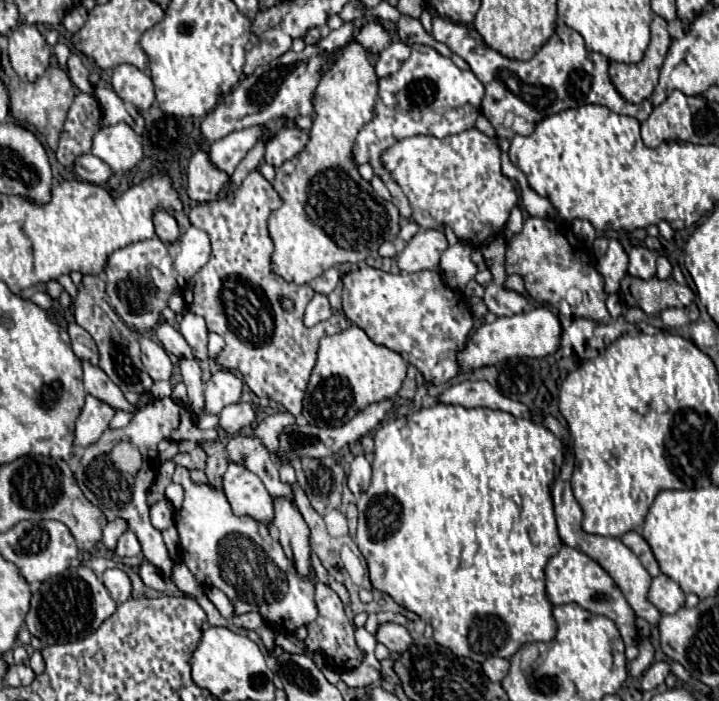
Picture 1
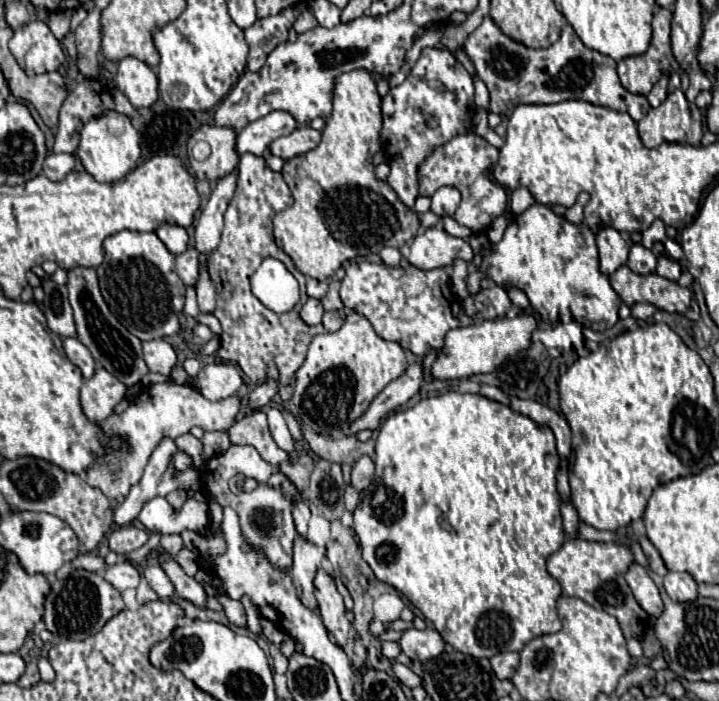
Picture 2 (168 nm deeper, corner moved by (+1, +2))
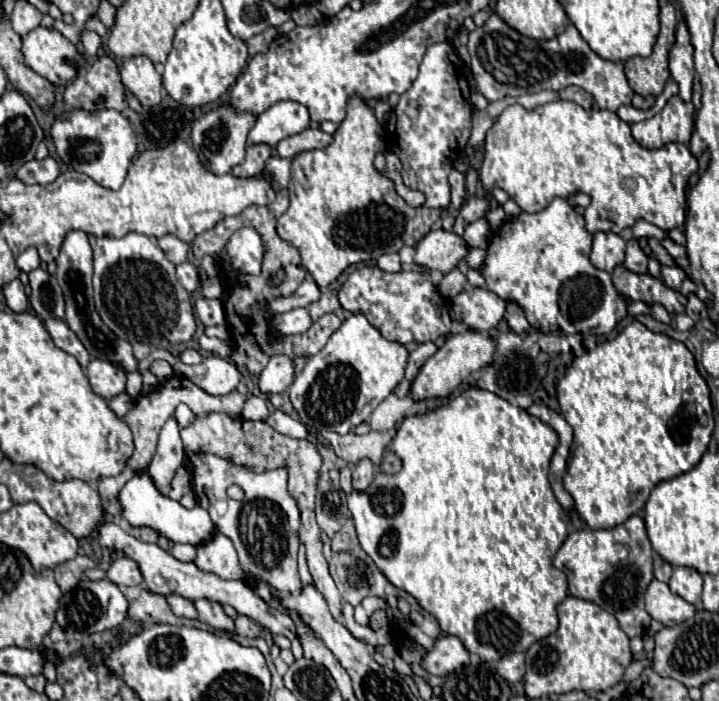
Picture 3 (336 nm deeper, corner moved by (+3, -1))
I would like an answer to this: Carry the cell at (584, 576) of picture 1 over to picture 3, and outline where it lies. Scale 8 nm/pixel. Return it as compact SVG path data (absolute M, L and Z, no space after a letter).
M630 516L624 524L610 530L574 530L554 556L554 566L568 578L568 590L572 596L590 600L602 610L610 612L620 628L630 636L642 636L650 626L650 616L644 610L644 588L652 576L652 546L646 536L644 520Z

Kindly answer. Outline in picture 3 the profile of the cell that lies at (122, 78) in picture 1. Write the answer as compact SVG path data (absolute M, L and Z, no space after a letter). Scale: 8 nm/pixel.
M146 56L124 60L120 68L120 80L128 92L132 92L144 108L160 104L162 98L162 76Z

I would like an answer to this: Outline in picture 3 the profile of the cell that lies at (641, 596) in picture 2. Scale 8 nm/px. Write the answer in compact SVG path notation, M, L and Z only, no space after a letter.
M652 580L646 588L646 612L664 626L680 624L694 614L694 606L672 594L666 582Z

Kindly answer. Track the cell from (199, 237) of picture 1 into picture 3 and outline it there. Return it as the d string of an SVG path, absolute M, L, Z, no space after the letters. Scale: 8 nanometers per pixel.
M182 262L176 266L176 276L180 280L180 284L188 290L188 292L194 292L200 284L200 272L198 268L192 264L192 262Z

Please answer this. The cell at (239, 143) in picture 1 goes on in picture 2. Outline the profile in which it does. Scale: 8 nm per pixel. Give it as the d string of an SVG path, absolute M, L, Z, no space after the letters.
M272 111L266 117L252 121L248 127L244 127L238 133L236 149L238 149L238 153L262 155L274 139L278 139L282 135L290 135L296 127L298 127L298 123L288 111Z

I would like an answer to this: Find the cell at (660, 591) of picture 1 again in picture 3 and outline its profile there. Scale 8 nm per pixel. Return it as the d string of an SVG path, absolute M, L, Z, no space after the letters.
M674 568L668 582L672 592L690 604L696 604L702 596L702 576L692 568Z

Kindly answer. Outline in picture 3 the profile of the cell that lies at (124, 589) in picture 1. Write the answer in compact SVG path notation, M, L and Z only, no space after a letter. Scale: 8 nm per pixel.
M120 556L116 558L110 568L108 568L108 578L120 586L120 588L126 588L126 586L138 586L142 584L142 574L140 574L140 568L138 564L128 558L128 556Z

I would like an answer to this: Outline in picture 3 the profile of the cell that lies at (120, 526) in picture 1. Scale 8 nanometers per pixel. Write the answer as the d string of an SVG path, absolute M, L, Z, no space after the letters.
M170 418L164 428L160 430L160 440L158 440L158 448L152 456L152 462L148 466L148 476L152 476L152 482L156 484L158 490L170 486L176 468L184 462L184 446L178 434L178 426L176 420Z

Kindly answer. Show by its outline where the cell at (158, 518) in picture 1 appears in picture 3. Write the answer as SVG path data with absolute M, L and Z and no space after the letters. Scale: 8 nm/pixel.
M146 472L136 474L120 492L118 496L120 504L122 504L122 516L132 524L132 526L148 526L152 530L156 530L158 534L162 534L164 538L172 540L172 542L184 542L184 544L204 544L212 538L216 526L212 524L208 510L194 506L194 508L184 508L180 502L160 494L156 490L156 486L152 484L152 480L148 478Z

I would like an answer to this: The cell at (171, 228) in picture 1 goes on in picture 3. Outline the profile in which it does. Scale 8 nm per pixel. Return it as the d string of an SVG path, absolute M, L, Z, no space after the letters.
M166 234L166 236L158 238L158 246L168 256L168 260L174 262L174 264L184 262L186 256L188 256L188 252L190 252L190 244L182 242L178 236L172 236L172 234Z

